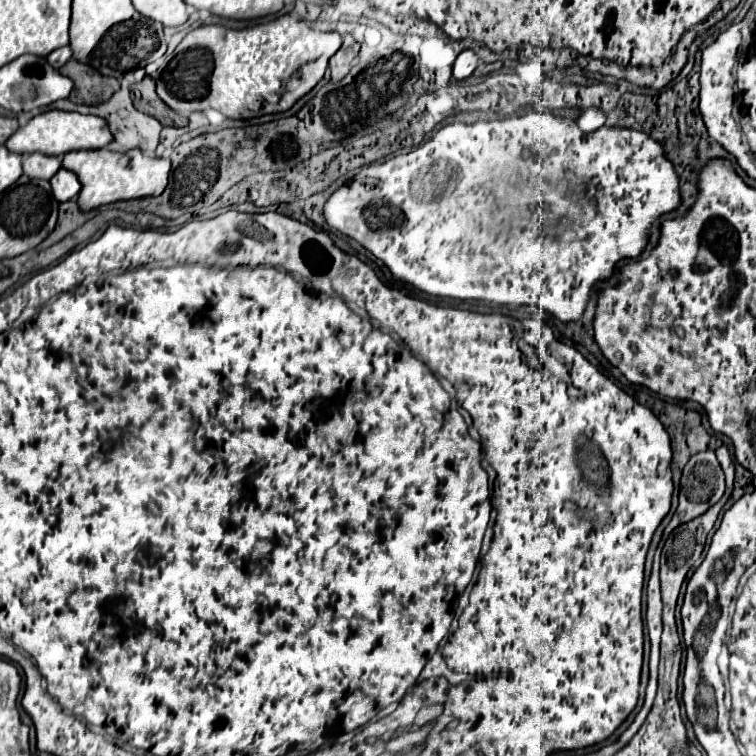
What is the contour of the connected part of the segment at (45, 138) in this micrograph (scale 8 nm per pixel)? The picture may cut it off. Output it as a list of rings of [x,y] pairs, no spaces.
[[[46,111],[32,117],[24,127],[20,127],[8,141],[6,147],[14,153],[44,153],[44,155],[64,155],[68,151],[78,149],[102,149],[112,141],[112,133],[102,117],[96,115],[80,115],[68,111]]]

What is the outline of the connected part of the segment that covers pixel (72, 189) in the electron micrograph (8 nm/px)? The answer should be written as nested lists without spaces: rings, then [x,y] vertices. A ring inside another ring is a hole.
[[[60,169],[52,179],[52,193],[58,201],[70,201],[80,193],[80,181],[68,169]]]

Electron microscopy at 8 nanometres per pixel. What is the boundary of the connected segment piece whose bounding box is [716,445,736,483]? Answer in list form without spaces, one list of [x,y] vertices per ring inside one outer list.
[[[722,445],[722,447],[716,449],[716,455],[718,455],[718,461],[720,461],[720,465],[722,465],[724,473],[726,473],[726,481],[728,481],[728,483],[734,483],[736,461],[734,461],[734,457],[732,457],[732,451]]]

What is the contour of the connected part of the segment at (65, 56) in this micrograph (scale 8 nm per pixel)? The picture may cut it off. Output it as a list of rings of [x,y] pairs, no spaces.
[[[60,47],[54,53],[50,53],[46,59],[54,69],[60,69],[68,59],[72,59],[72,49],[70,47]]]

